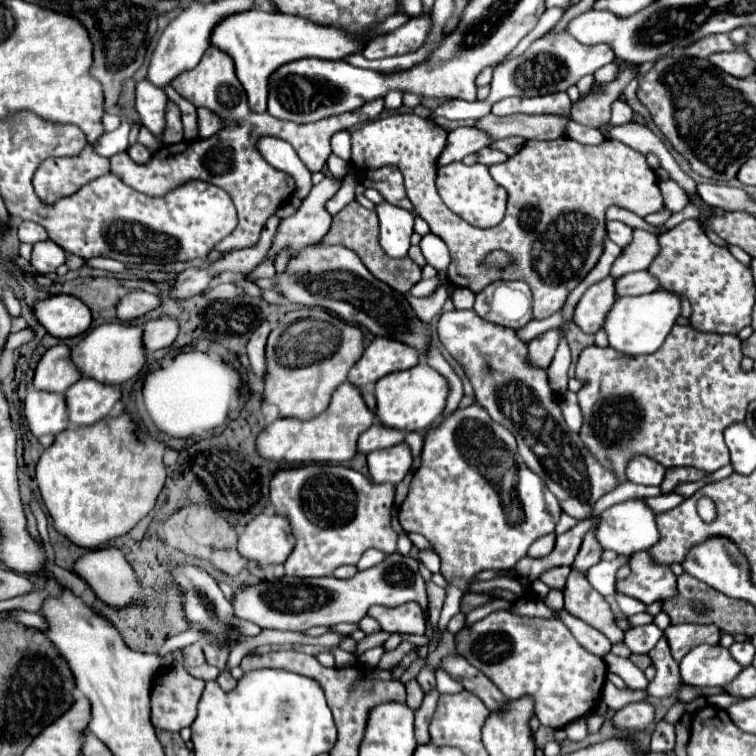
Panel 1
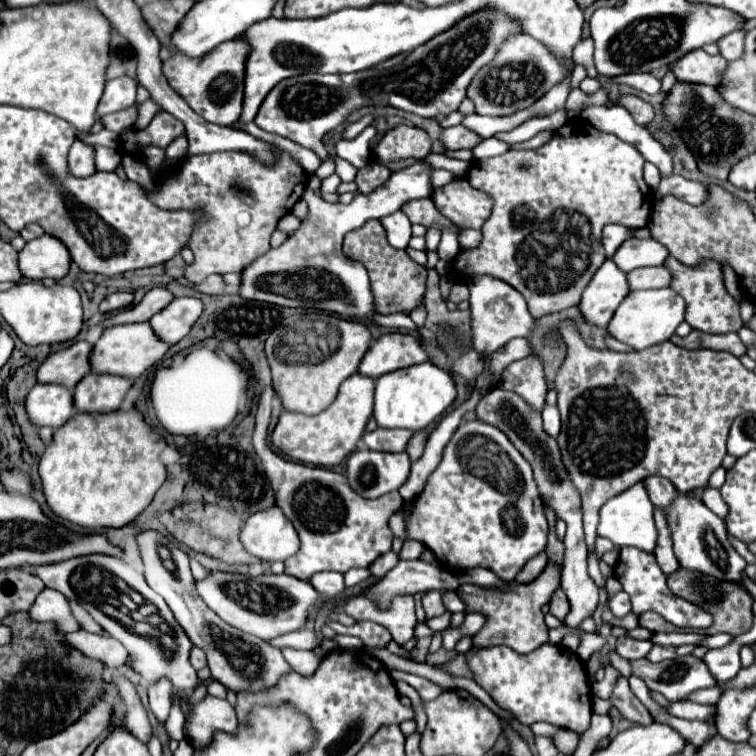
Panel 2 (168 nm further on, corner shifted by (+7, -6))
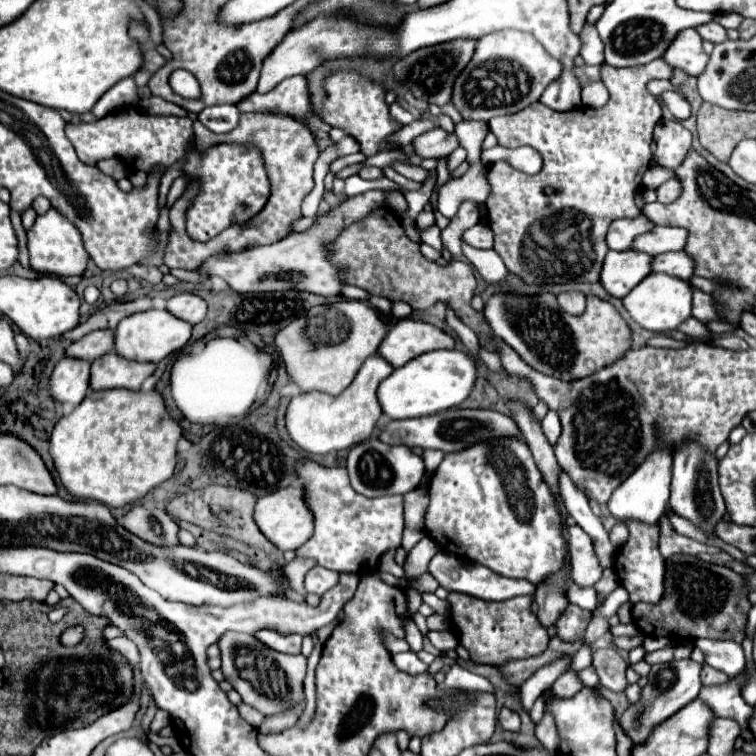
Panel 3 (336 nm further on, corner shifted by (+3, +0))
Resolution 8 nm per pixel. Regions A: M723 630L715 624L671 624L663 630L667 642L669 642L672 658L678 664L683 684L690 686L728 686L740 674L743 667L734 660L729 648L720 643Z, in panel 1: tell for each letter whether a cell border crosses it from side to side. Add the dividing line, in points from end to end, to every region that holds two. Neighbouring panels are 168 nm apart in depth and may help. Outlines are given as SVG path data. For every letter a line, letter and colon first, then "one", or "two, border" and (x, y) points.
A: two, border (718, 645), (697, 645), (690, 649), (677, 663)

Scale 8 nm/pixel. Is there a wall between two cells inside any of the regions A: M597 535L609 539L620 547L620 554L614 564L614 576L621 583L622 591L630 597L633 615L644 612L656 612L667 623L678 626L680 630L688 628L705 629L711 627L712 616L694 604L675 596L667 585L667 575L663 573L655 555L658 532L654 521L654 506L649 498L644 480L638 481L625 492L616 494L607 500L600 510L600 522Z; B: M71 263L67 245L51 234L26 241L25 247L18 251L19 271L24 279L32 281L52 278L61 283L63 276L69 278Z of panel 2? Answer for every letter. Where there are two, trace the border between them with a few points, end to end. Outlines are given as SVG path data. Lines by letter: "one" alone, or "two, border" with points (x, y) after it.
A: two, border (620, 547), (633, 546), (651, 553)
B: one

